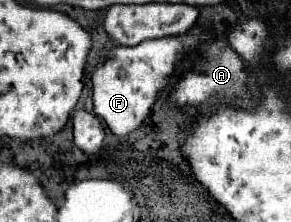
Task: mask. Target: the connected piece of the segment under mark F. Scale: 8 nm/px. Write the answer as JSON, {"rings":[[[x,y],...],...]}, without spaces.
{"rings":[[[193,28],[191,32],[177,38],[161,38],[157,42],[141,42],[141,46],[117,46],[107,52],[105,62],[101,62],[93,72],[93,104],[95,114],[105,120],[109,130],[115,136],[127,136],[137,130],[147,118],[157,92],[167,84],[173,74],[177,54],[189,48],[195,48],[209,34],[201,28]]]}

